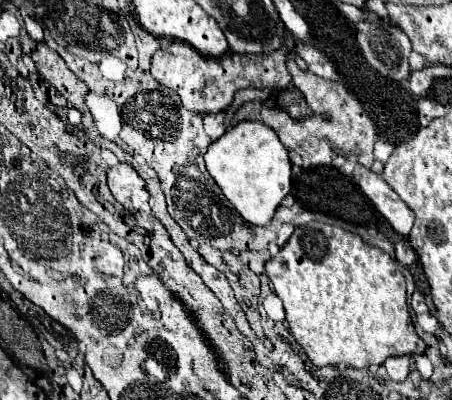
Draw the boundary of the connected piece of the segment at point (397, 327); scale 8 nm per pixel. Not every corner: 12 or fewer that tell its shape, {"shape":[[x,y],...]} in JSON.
{"shape":[[296,227],[266,263],[320,367],[424,353],[404,275],[360,235]]}

